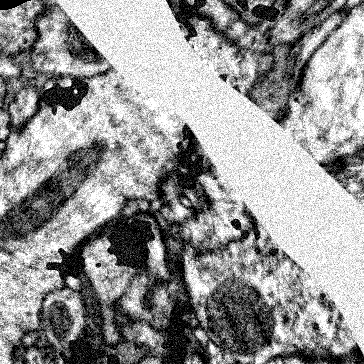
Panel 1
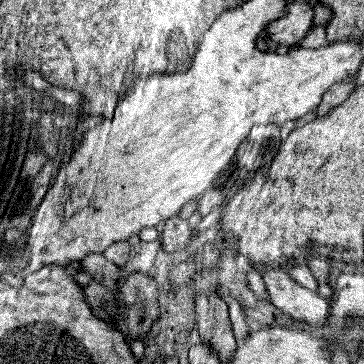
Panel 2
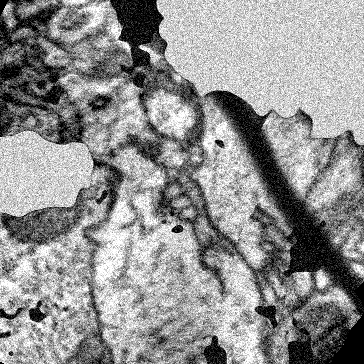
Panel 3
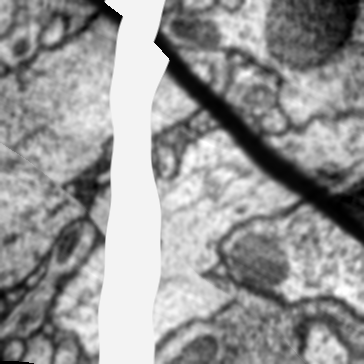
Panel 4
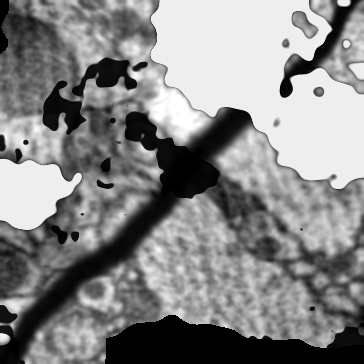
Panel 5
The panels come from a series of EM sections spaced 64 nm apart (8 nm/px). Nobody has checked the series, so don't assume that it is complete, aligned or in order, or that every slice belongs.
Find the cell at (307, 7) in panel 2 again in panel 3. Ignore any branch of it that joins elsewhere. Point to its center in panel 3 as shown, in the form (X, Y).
(67, 26)

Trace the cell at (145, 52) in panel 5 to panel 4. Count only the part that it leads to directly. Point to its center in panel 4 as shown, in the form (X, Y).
(180, 229)

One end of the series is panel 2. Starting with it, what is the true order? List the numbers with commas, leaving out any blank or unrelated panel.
2, 5, 4, 3, 1

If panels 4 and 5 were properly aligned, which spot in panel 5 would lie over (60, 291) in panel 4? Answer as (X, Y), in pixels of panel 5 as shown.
(321, 237)

